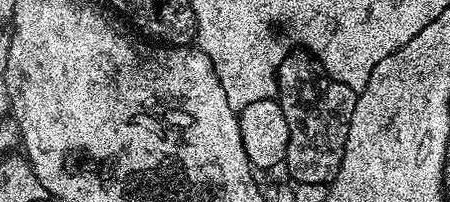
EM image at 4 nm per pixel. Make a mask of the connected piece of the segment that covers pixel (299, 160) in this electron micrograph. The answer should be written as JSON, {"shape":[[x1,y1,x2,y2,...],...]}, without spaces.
{"shape":[[293,52,285,56,276,73,276,93,286,116,286,128,290,128,290,140,286,148,283,165,288,166,288,174,293,183,329,185,336,179,340,161,346,148,346,136,350,120,354,116,357,91,346,88,346,84,336,82,324,71,324,67,307,52]]}

